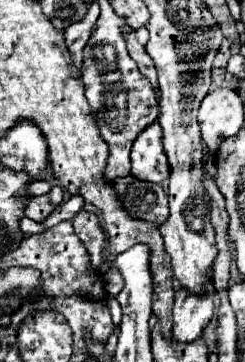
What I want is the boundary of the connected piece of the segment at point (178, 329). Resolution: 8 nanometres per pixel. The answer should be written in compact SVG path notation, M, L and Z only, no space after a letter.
M210 285L210 295L198 299L190 291L180 289L174 297L174 339L176 341L194 341L202 335L204 327L214 315L214 287Z

